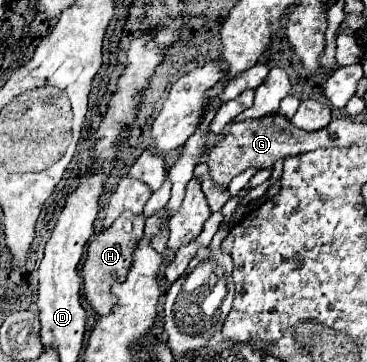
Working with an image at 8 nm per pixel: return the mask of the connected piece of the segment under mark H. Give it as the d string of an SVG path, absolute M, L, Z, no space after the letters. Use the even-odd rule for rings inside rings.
M124 211L112 227L104 229L90 245L88 245L88 257L82 267L84 275L84 287L86 287L86 297L92 309L98 315L108 315L116 303L116 297L110 293L110 287L114 283L124 283L126 275L132 267L132 253L138 245L138 241L144 235L144 215L130 215L130 211Z

